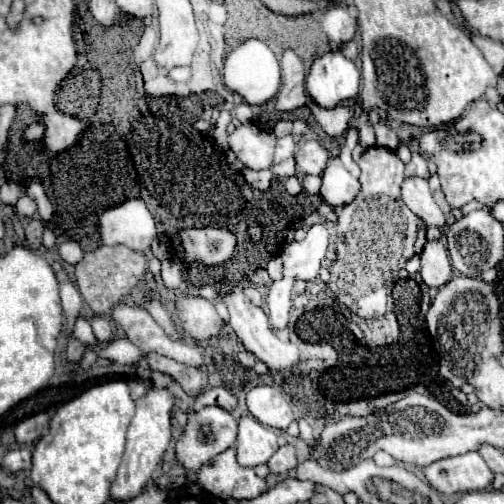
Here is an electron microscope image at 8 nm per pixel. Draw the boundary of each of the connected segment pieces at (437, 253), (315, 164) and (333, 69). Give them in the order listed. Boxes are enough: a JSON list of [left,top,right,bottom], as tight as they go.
[[420,241,452,287],[294,139,330,175],[306,53,360,107]]

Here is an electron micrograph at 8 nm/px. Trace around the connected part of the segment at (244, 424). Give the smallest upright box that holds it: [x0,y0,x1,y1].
[236,417,278,469]

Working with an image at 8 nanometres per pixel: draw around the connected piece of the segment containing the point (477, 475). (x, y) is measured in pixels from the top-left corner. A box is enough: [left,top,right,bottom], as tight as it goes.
[424,451,494,495]

